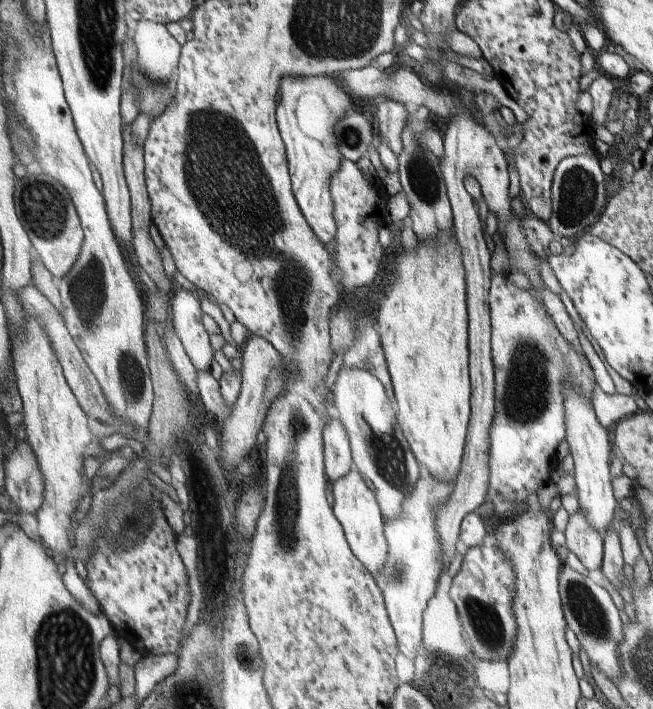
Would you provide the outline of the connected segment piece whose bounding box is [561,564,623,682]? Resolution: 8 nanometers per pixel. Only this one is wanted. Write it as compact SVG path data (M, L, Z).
M567 564L561 572L561 601L567 625L576 634L581 648L588 654L591 666L597 666L613 682L621 675L617 646L622 640L623 623L612 597L602 585Z

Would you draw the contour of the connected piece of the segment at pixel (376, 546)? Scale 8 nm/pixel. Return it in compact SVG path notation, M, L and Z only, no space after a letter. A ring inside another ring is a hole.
M352 466L342 478L333 482L333 495L334 512L341 521L349 547L370 572L379 576L387 555L387 540L383 533L383 518L375 492L368 487L357 467Z

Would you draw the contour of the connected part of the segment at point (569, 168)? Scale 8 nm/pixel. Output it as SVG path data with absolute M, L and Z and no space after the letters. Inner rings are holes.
M572 155L563 158L556 167L552 186L552 211L548 223L556 238L566 240L568 244L580 237L599 219L609 200L599 159L590 155Z

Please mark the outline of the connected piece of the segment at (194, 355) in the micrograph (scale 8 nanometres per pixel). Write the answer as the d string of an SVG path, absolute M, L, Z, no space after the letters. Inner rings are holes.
M176 287L170 298L170 322L195 369L208 373L212 364L212 346L203 318L200 302L190 291Z

